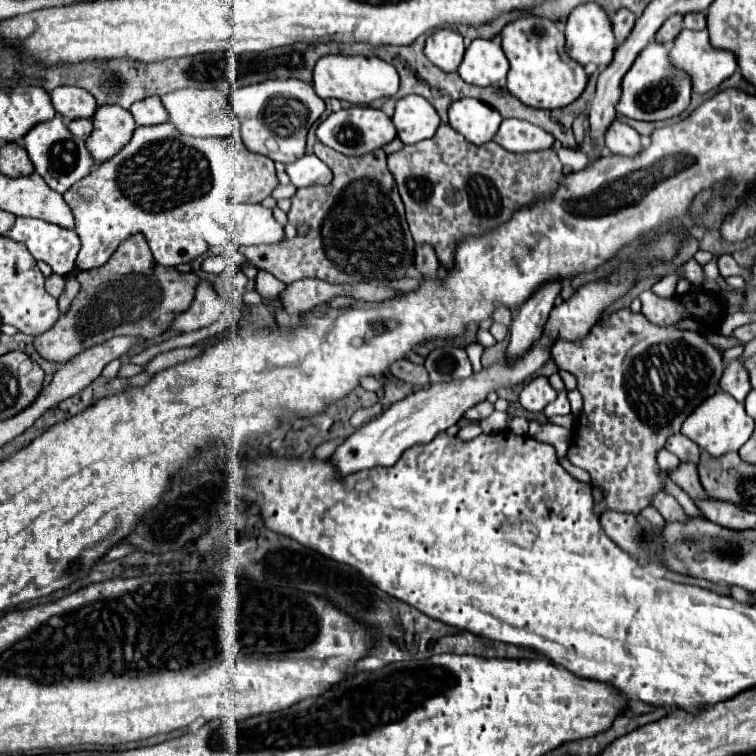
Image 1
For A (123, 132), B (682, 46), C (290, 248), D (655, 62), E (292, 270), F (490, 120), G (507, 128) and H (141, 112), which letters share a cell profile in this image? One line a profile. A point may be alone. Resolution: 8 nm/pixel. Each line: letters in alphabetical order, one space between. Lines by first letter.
A
B
C E
D
F
G
H

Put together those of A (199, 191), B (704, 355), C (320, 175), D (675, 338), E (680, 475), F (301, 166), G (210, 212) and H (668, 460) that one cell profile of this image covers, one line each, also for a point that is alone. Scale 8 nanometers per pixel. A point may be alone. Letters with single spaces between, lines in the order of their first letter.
A
B D
C F
E
G
H

